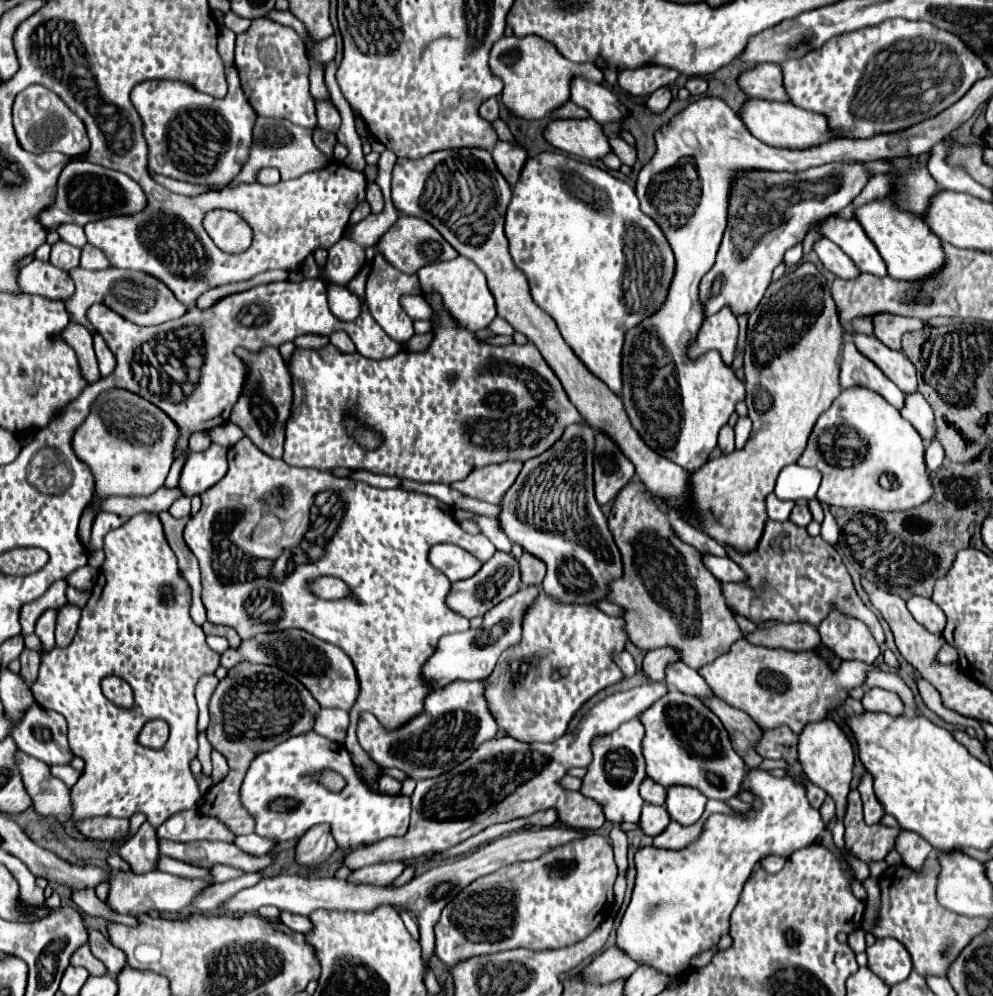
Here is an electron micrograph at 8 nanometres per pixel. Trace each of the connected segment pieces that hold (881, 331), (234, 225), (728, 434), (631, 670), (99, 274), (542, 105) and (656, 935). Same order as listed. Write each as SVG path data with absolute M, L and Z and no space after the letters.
M881 313L873 317L873 327L875 327L875 337L885 343L891 349L899 349L901 345L901 335L905 331L915 331L915 329L925 328L927 323L919 319L909 319L909 317L899 317L891 313Z
M211 211L203 225L213 243L225 253L243 253L253 241L251 227L233 211Z
M725 425L719 431L719 447L723 453L731 453L731 449L735 449L735 441L733 441L733 427Z
M621 651L621 653L613 653L611 659L617 663L617 667L623 671L625 677L631 677L635 675L635 663L633 663L633 657L629 655L629 651Z
M77 267L77 269L69 271L69 277L75 283L75 293L65 301L66 310L71 321L84 325L92 334L99 370L101 376L104 377L115 369L116 359L86 317L87 310L93 304L105 303L109 309L117 311L125 319L131 319L133 323L139 323L139 325L159 325L169 319L177 319L187 311L187 307L181 301L177 301L177 297L171 293L171 289L163 281L159 281L147 273L141 273L141 271L117 269L117 267L111 267L105 271L85 271L85 269Z
M501 37L493 49L491 49L491 73L495 77L499 77L505 87L503 87L503 103L505 107L523 117L523 119L543 119L545 115L549 115L553 109L557 109L559 105L563 105L567 99L569 99L569 85L571 85L571 79L575 75L583 75L587 77L589 81L600 83L603 80L603 71L597 69L593 63L581 63L581 65L575 65L571 61L567 61L551 43L539 39L539 37Z
M749 771L743 779L743 789L755 795L755 801L741 815L721 815L715 813L705 821L705 827L699 839L691 841L687 847L671 851L657 847L639 847L635 853L635 889L631 903L623 915L621 927L617 929L617 945L627 949L641 965L651 965L671 977L681 975L689 969L689 963L701 951L717 945L723 933L729 933L729 917L739 901L749 873L767 855L791 855L797 849L803 849L817 841L819 833L825 829L825 823L817 809L807 801L803 781L797 775L799 783L793 783L791 777L777 779L767 771Z

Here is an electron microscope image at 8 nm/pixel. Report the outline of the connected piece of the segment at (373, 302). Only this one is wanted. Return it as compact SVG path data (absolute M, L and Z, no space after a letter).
M381 254L375 255L371 267L371 279L367 279L367 287L365 287L365 297L371 309L373 319L377 321L377 325L397 343L407 343L413 335L413 321L411 317L401 309L399 305L399 297L401 293L419 293L419 281L417 275L405 275L399 269L395 269L393 265L389 265Z

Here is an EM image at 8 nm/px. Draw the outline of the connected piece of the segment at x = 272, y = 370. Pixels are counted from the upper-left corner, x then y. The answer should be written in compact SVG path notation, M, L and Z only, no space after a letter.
M265 347L261 351L247 351L237 349L239 359L247 365L247 381L243 385L243 391L233 405L231 419L235 425L239 425L245 435L267 455L279 459L283 457L283 439L285 439L285 423L291 411L291 379L285 367L283 357L279 355L279 349Z

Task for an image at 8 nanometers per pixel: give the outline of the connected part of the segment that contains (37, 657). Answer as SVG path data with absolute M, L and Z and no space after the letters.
M25 647L25 649L21 651L19 661L21 661L21 677L23 677L29 685L33 685L35 679L37 679L39 663L41 663L41 653L35 651L35 649L27 649L27 647Z

